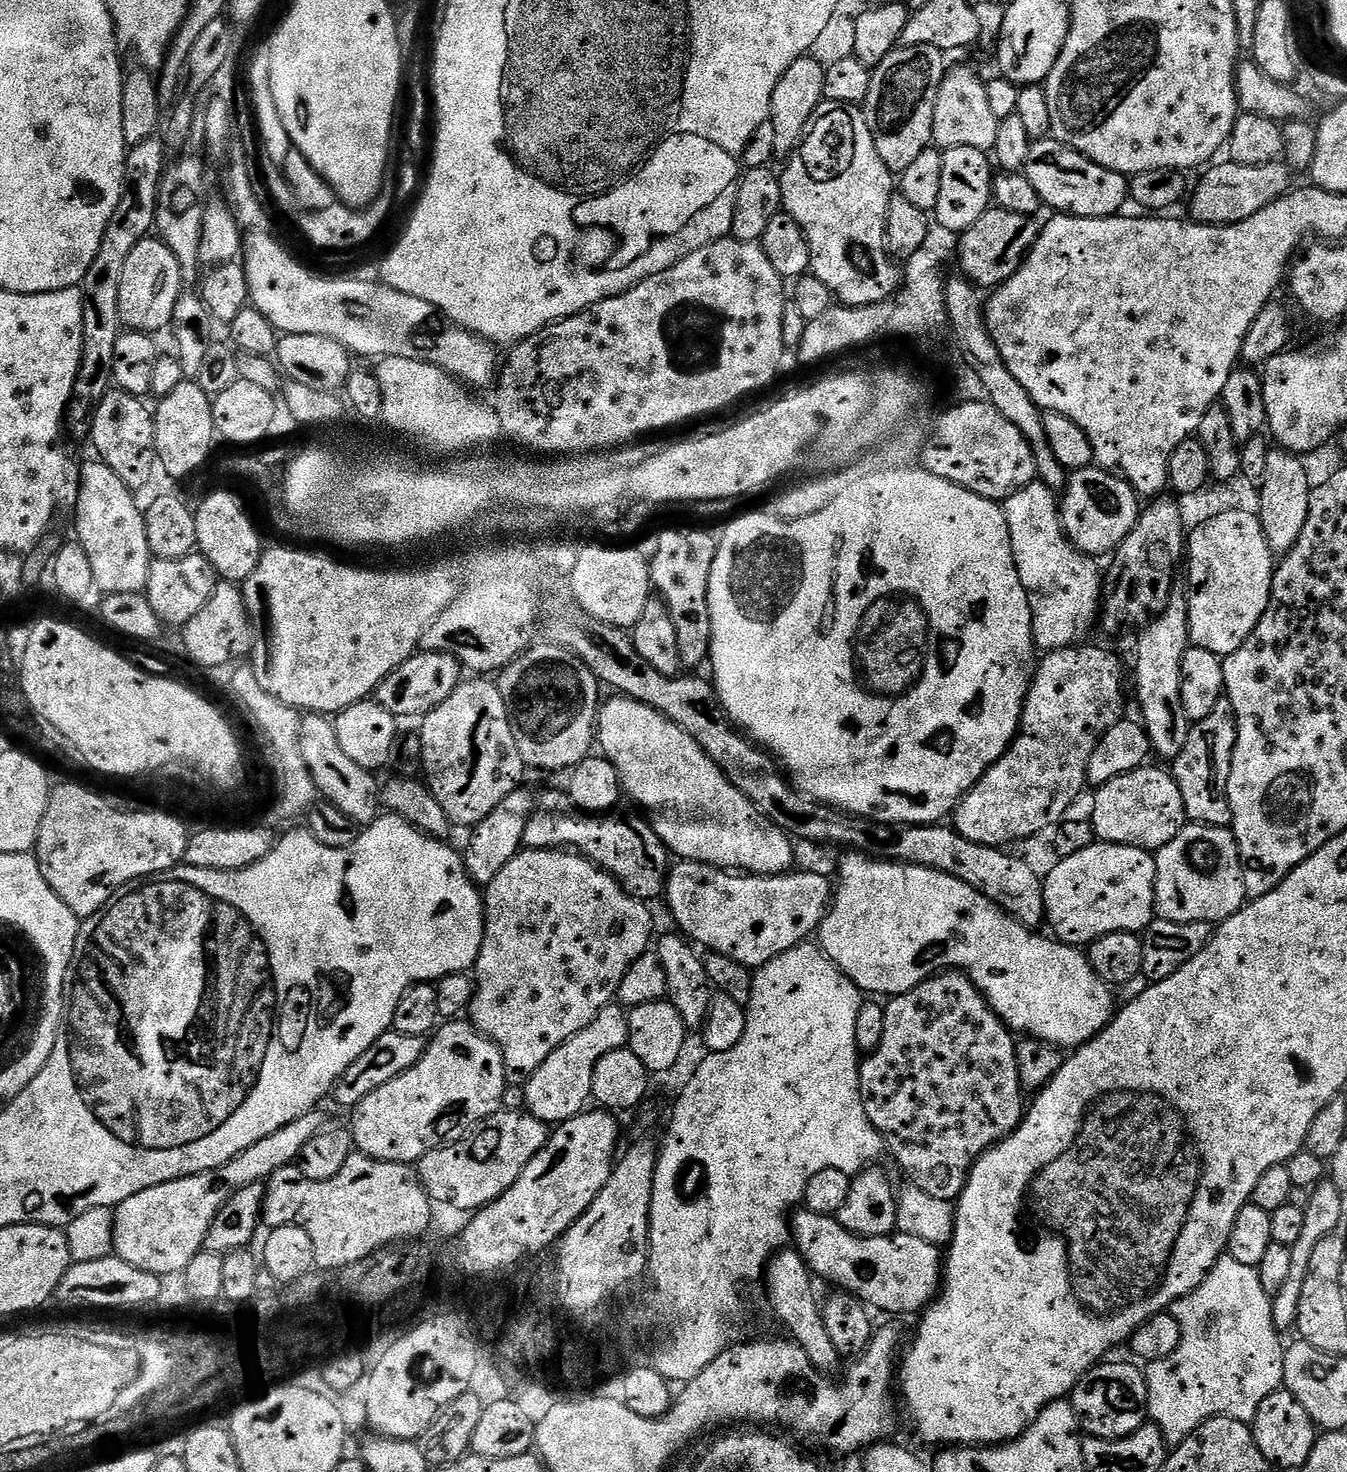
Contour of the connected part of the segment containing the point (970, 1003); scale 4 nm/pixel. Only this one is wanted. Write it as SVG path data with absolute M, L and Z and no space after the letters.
M959 970L937 972L935 976L930 976L918 986L914 986L914 990L901 996L891 997L884 1004L884 1013L886 1014L886 1027L882 1029L882 1042L873 1052L869 1052L863 1057L860 1065L862 1106L866 1106L866 1114L870 1118L870 1122L884 1139L890 1156L892 1152L893 1158L900 1163L901 1170L908 1175L907 1179L911 1184L926 1190L926 1194L930 1194L930 1198L942 1198L955 1202L960 1199L970 1170L975 1166L977 1158L983 1152L994 1147L1000 1140L1005 1140L1024 1121L1026 1096L1018 1078L1017 1037L1000 1021L998 1014L994 1014L994 1010L988 1004L988 999L981 994L978 986L974 986L972 979L965 972Z

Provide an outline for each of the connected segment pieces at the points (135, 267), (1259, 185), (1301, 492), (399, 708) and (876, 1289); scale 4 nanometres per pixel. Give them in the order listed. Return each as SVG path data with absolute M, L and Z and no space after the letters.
M145 238L130 250L122 266L122 282L118 282L118 314L121 325L134 332L157 334L169 327L174 306L182 293L178 261L159 238Z
M1280 160L1266 162L1262 166L1231 162L1215 164L1207 169L1209 172L1197 184L1195 181L1190 192L1191 219L1198 224L1237 224L1246 218L1254 218L1258 210L1270 206L1270 202L1282 198L1293 187L1293 169Z
M1279 446L1269 447L1266 454L1266 478L1258 485L1261 498L1259 517L1266 542L1274 554L1286 553L1296 545L1302 526L1306 526L1306 514L1310 514L1314 484L1308 481L1308 468L1300 460L1303 459L1297 453Z
M416 651L413 656L406 658L402 666L390 670L386 678L376 687L374 699L381 704L390 714L397 718L403 716L417 716L423 718L429 712L434 711L454 690L462 683L462 665L455 656L445 652L421 652Z
M800 1206L790 1216L790 1240L795 1251L808 1264L813 1277L829 1280L837 1289L851 1292L869 1309L880 1312L893 1312L896 1316L912 1316L923 1313L924 1309L936 1299L942 1287L942 1252L922 1238L914 1238L899 1230L891 1236L855 1236L840 1225L839 1219L826 1214L814 1214Z

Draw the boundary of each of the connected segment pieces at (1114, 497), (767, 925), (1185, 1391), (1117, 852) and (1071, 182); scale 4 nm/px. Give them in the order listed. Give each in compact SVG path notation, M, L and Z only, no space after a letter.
M1099 466L1075 469L1064 485L1058 503L1060 525L1069 542L1093 558L1114 553L1139 521L1142 509L1141 497L1136 495L1130 482Z
M680 860L671 865L666 885L666 901L668 900L668 908L672 911L673 918L676 919L677 925L675 924L675 927L683 935L687 936L689 940L699 945L701 949L711 950L718 954L726 954L726 958L734 958L734 962L744 964L750 970L755 970L761 968L766 962L770 962L770 958L778 958L778 954L805 943L811 937L808 935L811 932L813 935L819 929L820 924L824 921L824 916L828 913L828 905L831 904L834 895L833 881L831 879L828 881L820 872L796 871L789 870L779 875L753 876L751 874L737 874L735 871L717 868L715 864L703 864L698 860Z
M1225 1254L1208 1271L1208 1277L1193 1292L1186 1294L1178 1302L1174 1302L1170 1311L1174 1318L1178 1318L1178 1322L1182 1326L1182 1342L1178 1346L1178 1350L1174 1350L1174 1354L1170 1354L1170 1358L1153 1360L1147 1365L1144 1377L1148 1383L1148 1420L1156 1424L1158 1430L1162 1430L1164 1441L1169 1446L1181 1444L1187 1436L1194 1434L1194 1430L1198 1430L1198 1426L1202 1426L1215 1416L1229 1416L1235 1420L1250 1422L1254 1418L1254 1414L1258 1414L1258 1406L1262 1406L1262 1398L1281 1391L1284 1383L1284 1350L1286 1344L1285 1341L1280 1341L1281 1333L1274 1326L1272 1297L1266 1294L1266 1290L1262 1290L1259 1268L1246 1266L1243 1262L1237 1262L1233 1256Z
M1097 842L1078 854L1061 858L1054 870L1042 880L1044 915L1051 935L1061 944L1087 946L1098 938L1115 932L1143 933L1156 911L1156 857L1143 848Z
M1045 138L1033 143L1030 158L1022 169L1030 178L1034 190L1038 190L1041 205L1048 204L1060 214L1098 218L1115 216L1130 200L1130 180L1120 172L1103 168L1086 158L1076 149L1055 138Z

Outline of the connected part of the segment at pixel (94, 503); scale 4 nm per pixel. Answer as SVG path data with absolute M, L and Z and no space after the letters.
M91 458L85 464L79 465L80 470L80 489L76 494L74 507L76 507L76 536L75 543L82 546L82 550L86 550L86 558L90 558L90 567L94 574L94 582L96 583L95 591L100 594L134 594L135 592L143 592L146 586L146 578L150 574L150 566L153 562L152 551L150 550L150 542L146 542L146 522L141 505L136 505L133 489L126 486L126 482L122 482L122 478L118 478L118 474L114 474L114 470L110 470L110 466L106 466L103 460L99 458Z

